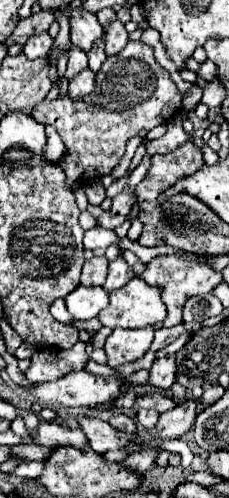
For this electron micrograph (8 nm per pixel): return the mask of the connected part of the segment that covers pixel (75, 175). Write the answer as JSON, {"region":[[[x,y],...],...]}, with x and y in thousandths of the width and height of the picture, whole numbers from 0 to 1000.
{"region":[[[563,82],[528,106],[467,114],[415,163],[415,183],[371,199],[319,203],[301,191],[266,191],[223,207],[179,203],[135,227],[144,239],[188,251],[231,251],[266,271],[293,295],[293,307],[266,319],[293,371],[345,363],[345,355],[415,359],[476,351],[476,343],[546,311],[546,287],[572,275],[590,275],[616,259],[659,263],[790,223],[799,195],[773,183],[773,171],[686,127],[668,94],[624,82]]]}

